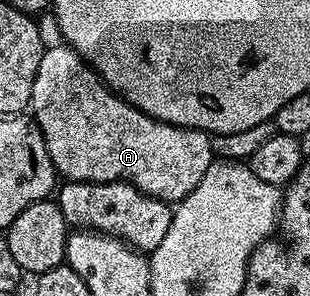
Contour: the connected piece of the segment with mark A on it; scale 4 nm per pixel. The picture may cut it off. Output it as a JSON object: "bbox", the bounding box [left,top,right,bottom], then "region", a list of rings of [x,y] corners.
{"bbox":[31,44,215,204],"region":[[[58,44],[58,46],[50,45],[41,54],[39,60],[39,72],[35,72],[35,84],[33,85],[33,101],[31,103],[31,117],[37,123],[37,127],[41,129],[41,135],[45,141],[47,152],[51,156],[51,164],[54,170],[62,179],[71,182],[129,182],[135,188],[139,188],[147,196],[155,196],[159,200],[176,204],[182,202],[190,192],[195,188],[195,184],[199,184],[199,180],[203,180],[203,176],[207,172],[207,168],[212,166],[215,157],[209,143],[210,135],[203,130],[192,130],[191,128],[183,128],[182,126],[172,126],[166,122],[155,120],[151,116],[147,116],[139,108],[135,108],[130,102],[125,101],[105,85],[90,67],[89,63],[74,52],[70,46]]]}

